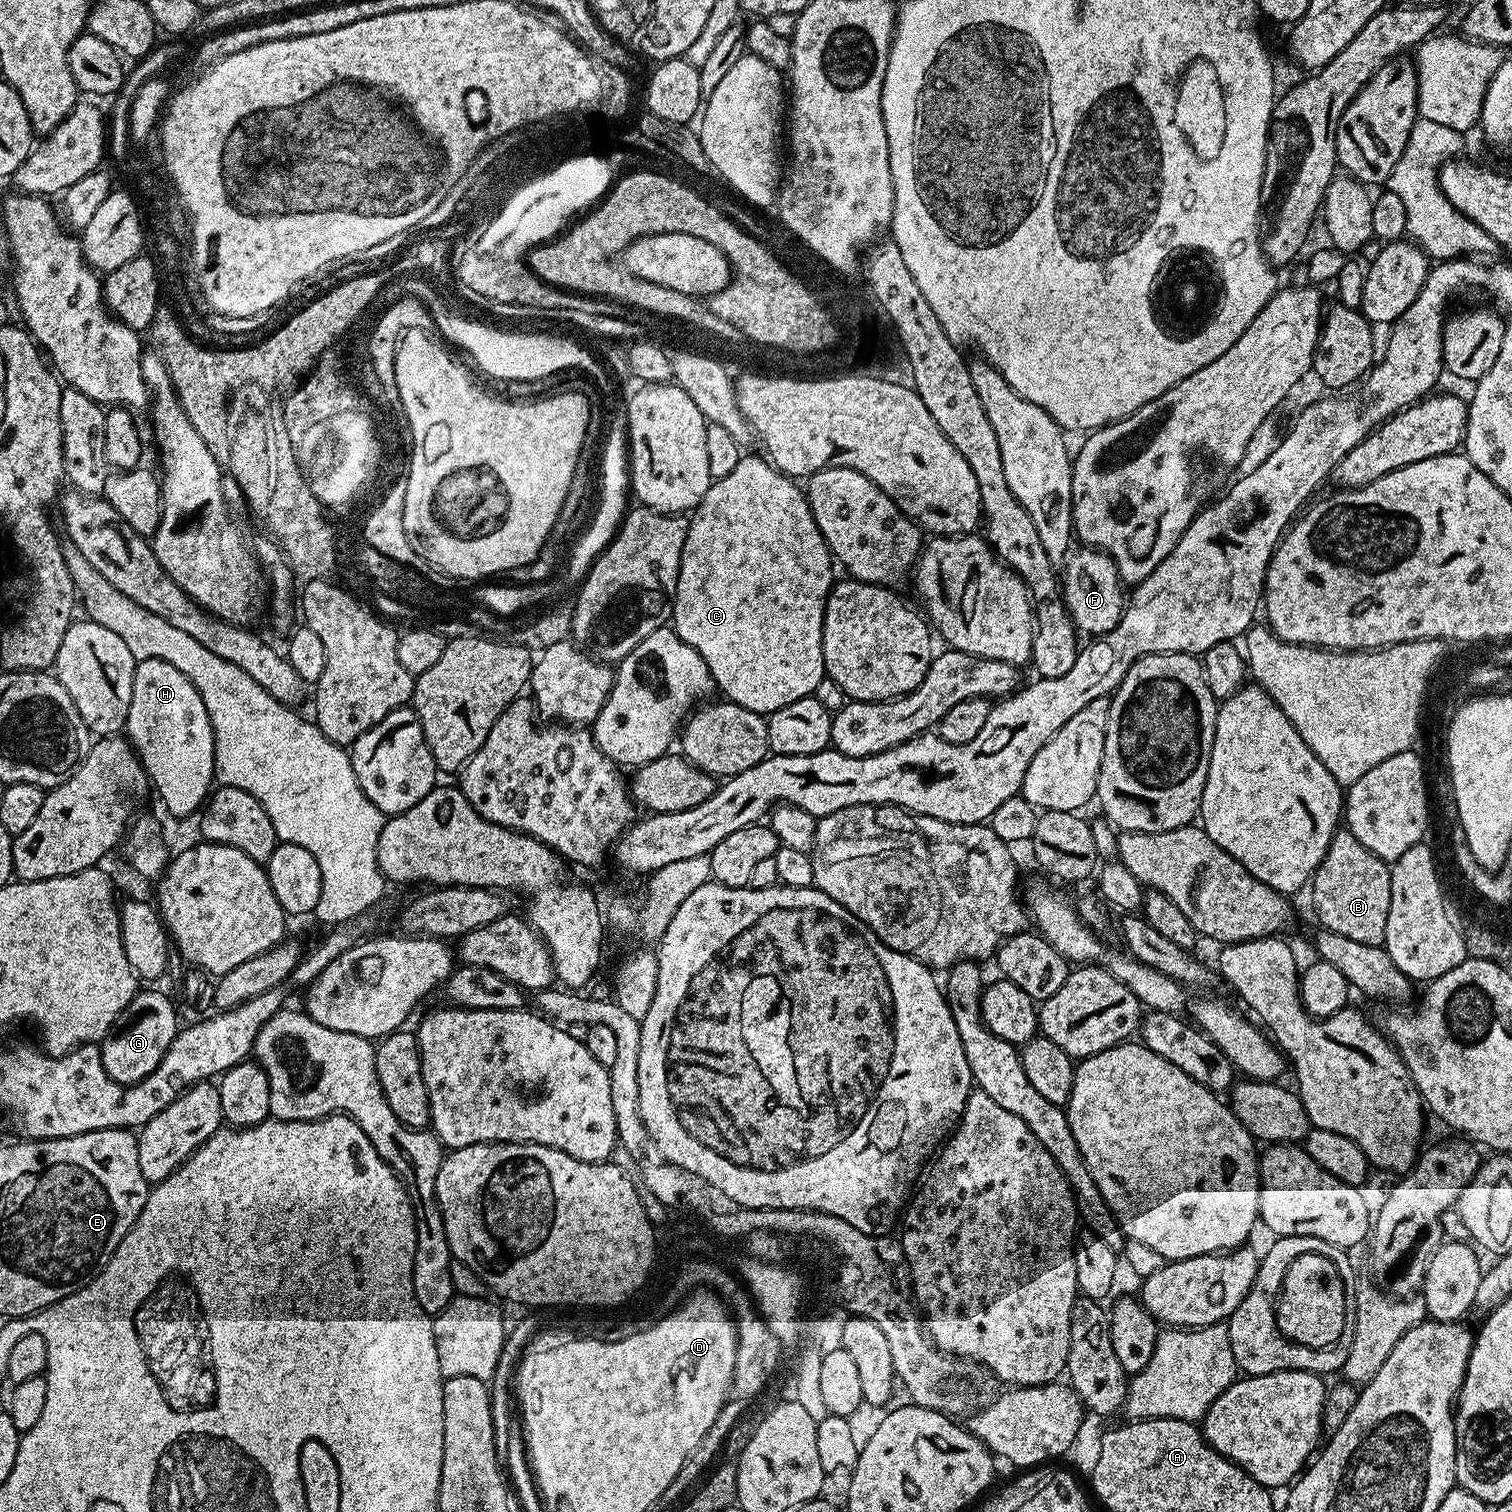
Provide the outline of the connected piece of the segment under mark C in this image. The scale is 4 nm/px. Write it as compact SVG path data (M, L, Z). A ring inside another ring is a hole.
M741 455L738 466L726 474L726 478L713 480L706 490L702 502L691 513L687 521L688 533L682 546L682 558L677 574L675 599L672 602L671 627L706 662L712 675L712 683L717 689L725 692L731 703L742 706L746 710L754 710L761 714L771 714L782 710L782 706L790 706L790 702L798 702L802 698L813 695L818 686L826 678L824 655L822 654L822 630L824 629L824 611L828 596L832 592L834 577L834 557L828 550L828 544L822 538L818 526L814 522L814 514L808 505L808 498L803 487L800 488L795 479L784 475L779 468L773 466L763 455Z

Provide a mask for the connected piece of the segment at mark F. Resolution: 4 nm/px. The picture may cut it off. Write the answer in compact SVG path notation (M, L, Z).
M1099 549L1077 550L1080 551L1069 555L1062 569L1064 604L1081 633L1089 632L1092 638L1107 636L1110 630L1118 626L1126 607L1126 592L1124 596L1120 572L1113 560Z

